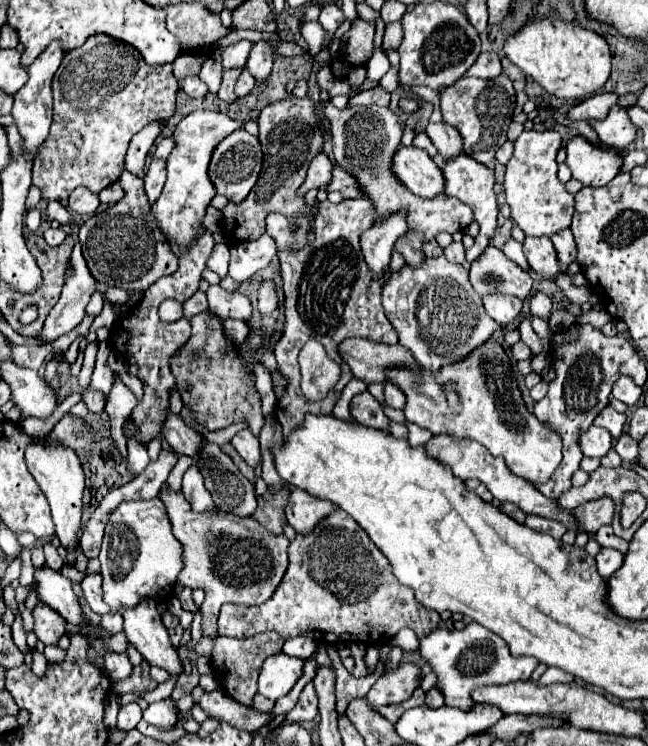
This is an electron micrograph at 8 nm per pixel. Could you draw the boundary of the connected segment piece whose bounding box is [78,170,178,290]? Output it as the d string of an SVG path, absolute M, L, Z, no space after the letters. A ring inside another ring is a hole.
M124 170L118 184L124 188L124 198L110 206L104 214L92 216L80 226L80 244L92 276L104 286L124 290L146 290L156 278L168 276L178 268L178 258L170 250L166 238L150 214L150 204L144 194L144 180Z

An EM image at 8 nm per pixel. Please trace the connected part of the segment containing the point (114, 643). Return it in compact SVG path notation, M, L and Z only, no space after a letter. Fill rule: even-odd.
M118 632L110 638L110 642L106 642L104 646L108 646L108 650L112 648L114 652L126 652L128 650L128 640L126 640L126 634L124 632Z

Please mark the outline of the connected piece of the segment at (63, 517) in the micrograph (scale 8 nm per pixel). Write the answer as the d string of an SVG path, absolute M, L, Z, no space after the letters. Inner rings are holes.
M32 444L26 450L26 464L34 480L38 482L40 490L46 494L48 504L52 508L52 518L56 524L56 534L62 542L62 546L70 554L78 554L78 534L82 528L82 494L86 488L86 474L82 470L82 464L78 462L76 454L70 448L64 448L60 444Z

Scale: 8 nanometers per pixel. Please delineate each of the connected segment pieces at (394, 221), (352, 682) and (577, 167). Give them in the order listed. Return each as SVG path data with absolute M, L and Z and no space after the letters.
M394 214L382 222L376 222L362 234L362 256L372 272L382 272L390 264L392 244L408 230L404 214Z
M330 645L327 648L327 654L332 661L334 673L338 676L338 680L336 680L336 710L338 710L338 714L342 714L350 700L356 700L358 696L366 696L366 692L384 674L385 668L381 662L378 662L375 674L363 678L355 678L343 666L334 645Z
M576 134L566 144L566 166L572 178L580 180L584 186L604 186L620 170L625 152L594 148L584 136Z

